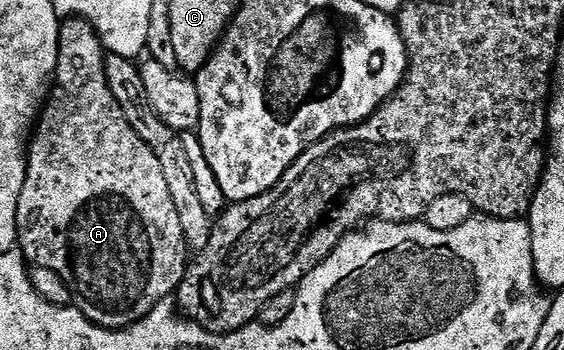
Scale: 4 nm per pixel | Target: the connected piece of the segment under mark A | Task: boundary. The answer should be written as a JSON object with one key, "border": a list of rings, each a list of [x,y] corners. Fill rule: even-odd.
{"border":[[[68,17],[61,22],[58,33],[56,78],[52,84],[48,102],[44,104],[44,110],[40,112],[34,134],[28,145],[26,181],[18,197],[16,238],[19,250],[29,264],[54,269],[54,273],[58,273],[58,277],[66,281],[72,294],[72,303],[91,323],[97,323],[99,327],[119,329],[137,323],[139,319],[150,313],[150,309],[154,309],[154,305],[158,305],[175,292],[177,285],[182,281],[184,271],[188,268],[190,252],[184,244],[182,225],[178,222],[178,209],[174,209],[174,200],[170,197],[170,188],[166,186],[166,176],[162,173],[162,165],[158,165],[158,157],[154,157],[150,145],[146,145],[146,141],[142,141],[142,137],[134,133],[134,129],[130,129],[130,121],[126,121],[126,113],[122,113],[118,101],[114,101],[114,93],[110,93],[110,85],[106,81],[106,69],[104,68],[105,58],[104,42],[98,37],[90,21],[79,17]]]}

